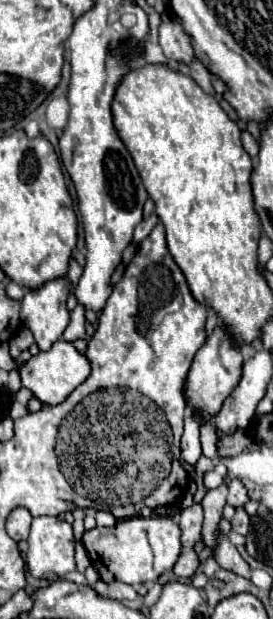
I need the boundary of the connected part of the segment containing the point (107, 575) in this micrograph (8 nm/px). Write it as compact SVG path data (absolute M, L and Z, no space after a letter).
M170 516L126 518L112 528L88 530L82 538L88 556L104 582L120 580L126 584L154 582L162 572L170 570L180 556L180 526Z

